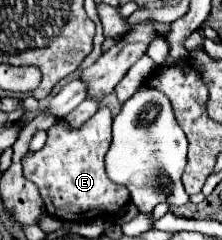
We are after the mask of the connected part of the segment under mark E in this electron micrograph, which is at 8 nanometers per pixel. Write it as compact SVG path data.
M99 107L97 113L81 127L71 127L65 119L57 119L47 129L45 147L23 157L23 175L37 185L49 215L63 221L83 221L105 213L113 215L129 203L127 187L113 183L103 165L103 157L111 143L111 121L113 115L107 107Z

